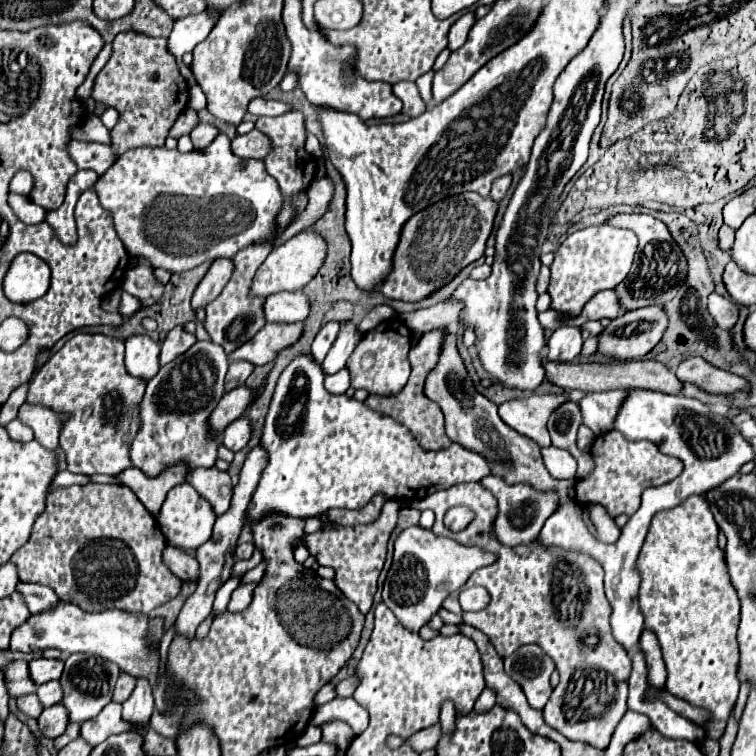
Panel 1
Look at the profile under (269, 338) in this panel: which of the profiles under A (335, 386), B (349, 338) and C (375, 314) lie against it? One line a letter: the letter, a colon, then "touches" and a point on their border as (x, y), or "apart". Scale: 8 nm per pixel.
A: apart
B: apart
C: apart

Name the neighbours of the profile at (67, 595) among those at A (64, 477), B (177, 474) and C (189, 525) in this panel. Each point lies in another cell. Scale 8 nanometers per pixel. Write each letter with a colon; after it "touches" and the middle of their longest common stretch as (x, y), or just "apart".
A: touches (70, 484)
B: touches (139, 500)
C: touches (161, 530)

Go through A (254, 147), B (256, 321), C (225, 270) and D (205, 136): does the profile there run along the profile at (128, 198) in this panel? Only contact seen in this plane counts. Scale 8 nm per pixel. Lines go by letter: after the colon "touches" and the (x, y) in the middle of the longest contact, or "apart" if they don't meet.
A: touches (239, 156)
B: touches (250, 244)
C: touches (221, 257)
D: touches (208, 145)

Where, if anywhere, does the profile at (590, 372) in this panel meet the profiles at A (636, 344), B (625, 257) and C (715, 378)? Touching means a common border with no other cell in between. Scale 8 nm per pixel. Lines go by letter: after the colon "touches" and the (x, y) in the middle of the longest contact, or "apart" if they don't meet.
A: touches (630, 358)
B: apart
C: touches (677, 377)

